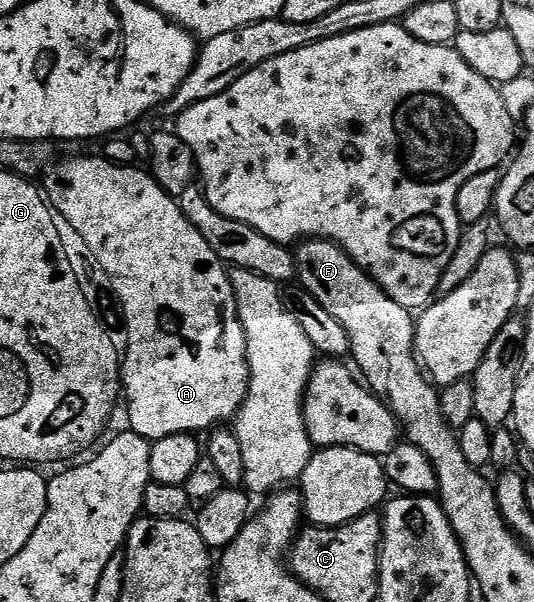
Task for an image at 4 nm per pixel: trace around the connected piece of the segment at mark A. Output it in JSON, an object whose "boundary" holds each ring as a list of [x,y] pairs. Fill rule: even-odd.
{"boundary":[[[95,154],[95,156],[71,156],[68,160],[62,160],[62,158],[56,159],[53,164],[55,172],[48,171],[47,176],[47,188],[45,187],[45,196],[48,201],[53,202],[53,208],[60,217],[63,216],[71,223],[71,228],[75,232],[79,232],[79,236],[83,240],[87,240],[87,248],[89,251],[95,254],[95,260],[99,264],[103,264],[103,272],[107,276],[111,276],[111,284],[115,287],[115,292],[119,295],[119,304],[123,307],[123,320],[127,323],[127,352],[125,348],[125,355],[121,360],[121,392],[125,397],[125,404],[127,400],[127,420],[129,423],[130,431],[136,432],[139,436],[143,436],[145,439],[152,442],[165,438],[166,436],[172,436],[173,434],[200,434],[199,432],[206,433],[208,430],[218,429],[226,422],[234,421],[235,417],[239,414],[239,407],[245,402],[247,397],[247,387],[249,386],[249,366],[247,365],[247,347],[245,346],[245,330],[241,326],[241,318],[239,317],[239,310],[237,308],[237,298],[235,297],[235,290],[231,285],[231,274],[228,265],[223,263],[223,259],[218,256],[213,250],[213,246],[209,246],[209,242],[205,242],[205,238],[201,238],[201,234],[190,224],[185,218],[185,214],[179,208],[179,202],[176,197],[168,194],[164,188],[151,177],[150,171],[144,170],[139,166],[128,166],[125,164],[115,164],[112,160],[103,159],[102,155]]]}

